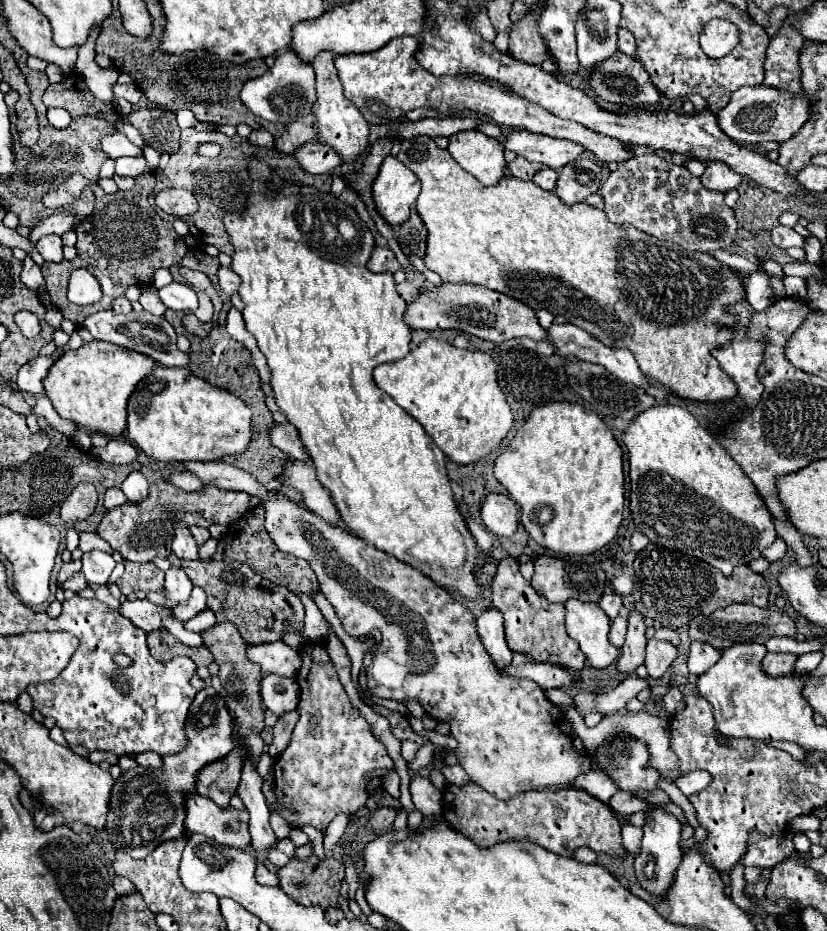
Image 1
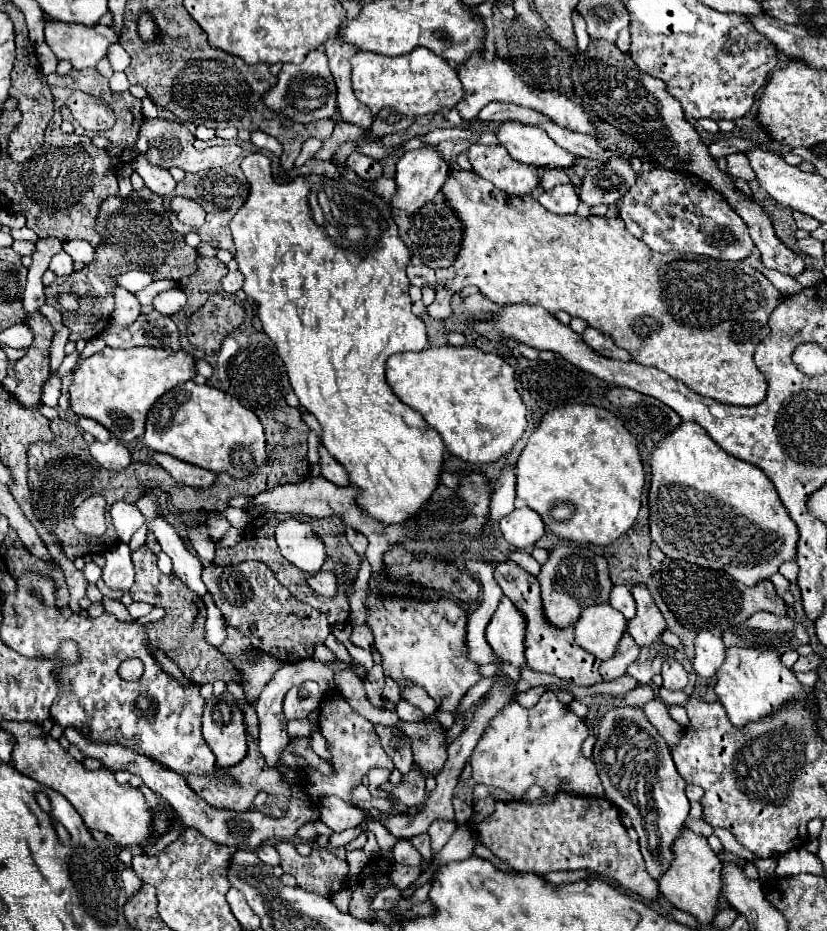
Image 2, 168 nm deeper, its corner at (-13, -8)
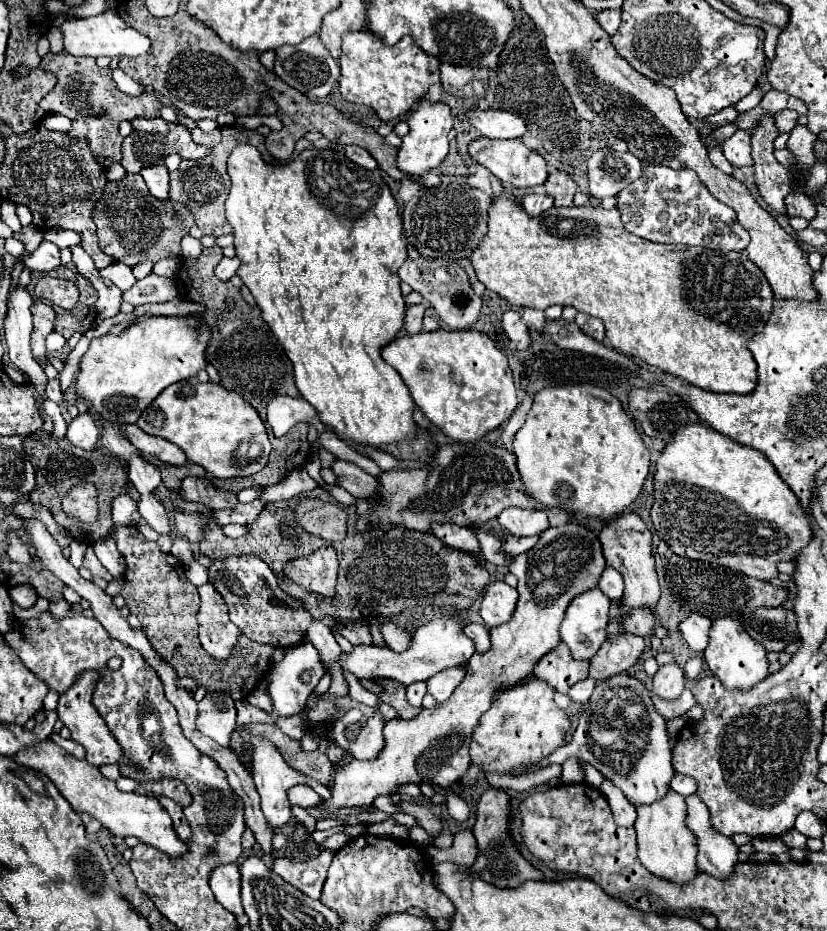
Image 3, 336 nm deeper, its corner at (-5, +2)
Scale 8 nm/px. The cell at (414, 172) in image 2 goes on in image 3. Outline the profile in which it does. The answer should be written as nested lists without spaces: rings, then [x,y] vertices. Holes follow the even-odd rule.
[[[423,101],[415,111],[411,111],[407,115],[407,125],[411,127],[411,131],[403,137],[403,145],[399,149],[399,155],[397,155],[397,167],[405,173],[405,175],[411,175],[411,177],[419,177],[435,167],[439,167],[445,159],[445,155],[449,153],[449,141],[447,141],[447,135],[453,127],[453,119],[451,119],[451,113],[449,113],[449,107],[443,105],[443,103],[427,103]]]

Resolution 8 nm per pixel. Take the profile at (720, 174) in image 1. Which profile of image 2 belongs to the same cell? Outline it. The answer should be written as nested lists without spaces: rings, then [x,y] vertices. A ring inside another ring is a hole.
[[[741,151],[733,153],[733,155],[727,155],[727,173],[731,177],[741,177],[741,179],[747,179],[747,181],[755,179],[755,173],[749,167],[747,155],[741,153]]]

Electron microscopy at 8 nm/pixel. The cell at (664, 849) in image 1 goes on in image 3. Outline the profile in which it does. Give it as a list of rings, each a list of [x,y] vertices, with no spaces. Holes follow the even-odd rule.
[[[619,675],[601,681],[585,711],[573,739],[553,753],[553,763],[563,763],[567,757],[579,757],[591,763],[605,779],[623,791],[627,801],[637,805],[651,805],[667,795],[675,769],[671,765],[671,743],[665,731],[665,719],[657,713],[651,693],[639,679]]]

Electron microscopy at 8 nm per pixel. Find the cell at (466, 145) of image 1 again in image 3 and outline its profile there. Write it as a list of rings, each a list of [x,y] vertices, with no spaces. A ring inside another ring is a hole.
[[[479,137],[475,141],[469,143],[469,155],[481,163],[483,167],[487,167],[495,177],[499,177],[505,185],[511,187],[533,187],[533,185],[541,185],[547,179],[547,165],[543,161],[541,155],[533,153],[531,149],[527,149],[521,141],[497,141],[497,139],[485,139]]]

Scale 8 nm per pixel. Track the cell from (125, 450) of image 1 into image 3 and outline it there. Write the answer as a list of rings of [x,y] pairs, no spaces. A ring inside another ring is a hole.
[[[83,413],[83,415],[79,415],[77,419],[73,419],[69,423],[69,429],[67,429],[67,435],[65,437],[75,447],[93,451],[97,447],[97,441],[99,441],[99,429],[95,427],[95,421],[91,419],[91,415],[89,413]]]

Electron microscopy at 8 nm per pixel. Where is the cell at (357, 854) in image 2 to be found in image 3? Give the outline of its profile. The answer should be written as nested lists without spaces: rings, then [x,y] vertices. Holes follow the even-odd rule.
[[[321,851],[309,863],[293,861],[287,857],[277,857],[273,861],[273,871],[277,875],[281,875],[287,883],[301,889],[303,893],[311,895],[313,899],[319,899],[319,895],[323,891],[323,883],[327,879],[327,869],[329,869],[335,853],[337,851]]]

